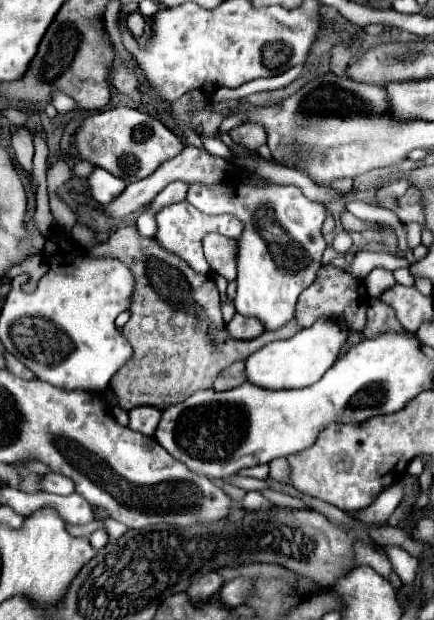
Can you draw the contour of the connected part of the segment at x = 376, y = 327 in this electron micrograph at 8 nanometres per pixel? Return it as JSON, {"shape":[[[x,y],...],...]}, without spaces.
{"shape":[[[373,299],[367,311],[367,325],[363,329],[365,337],[373,337],[377,333],[385,333],[385,331],[403,331],[403,327],[397,323],[395,319],[395,311],[391,311],[391,307],[387,307],[387,303]]]}

